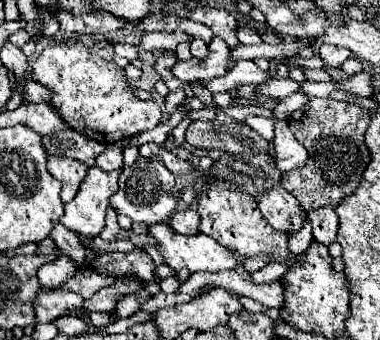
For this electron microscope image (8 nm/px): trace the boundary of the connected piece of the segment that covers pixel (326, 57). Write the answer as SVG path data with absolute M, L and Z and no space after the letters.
M323 44L319 49L319 54L324 63L328 66L338 68L351 56L347 48L336 47L331 44Z

